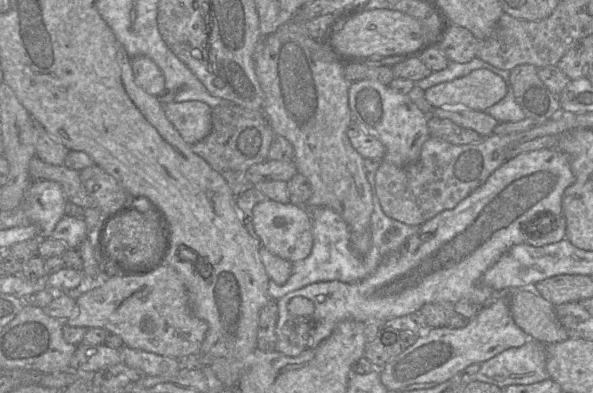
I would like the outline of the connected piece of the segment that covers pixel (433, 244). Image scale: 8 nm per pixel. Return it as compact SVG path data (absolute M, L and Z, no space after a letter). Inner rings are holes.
M545 148L540 150L524 152L515 156L514 158L507 160L500 167L498 167L481 186L479 186L466 198L460 201L455 208L442 211L441 213L437 214L436 216L434 216L433 218L431 218L430 220L426 221L421 226L419 226L419 230L413 236L411 236L401 248L385 255L382 258L375 272L369 275L368 277L353 283L344 283L341 281L312 283L301 289L290 292L284 295L282 298L280 298L278 301L276 301L278 308L278 319L275 330L277 336L275 351L280 352L286 356L291 356L291 357L299 356L306 349L316 347L324 339L328 338L332 334L337 324L347 319L352 319L364 323L370 323L373 321L387 321L387 320L396 320L397 322L397 319L403 316L418 312L420 308L427 303L434 303L434 302L456 303L460 301L469 301L478 304L480 306L486 306L488 303L500 297L508 297L510 313L514 322L520 329L522 329L529 336L530 339L533 339L543 344L559 343L567 340L569 336L556 316L555 306L553 306L549 301L545 300L542 296L540 296L531 288L516 289L513 291L496 291L493 288L486 286L482 283L482 276L512 246L526 243L528 236L530 236L527 228L529 228L531 224L535 224L535 222L539 221L540 219L545 219L548 220L548 228L549 228L550 220L548 217L550 217L550 219L553 219L552 225L554 225L557 218L562 217L563 193L565 189L569 187L573 182L574 182L574 174L571 170L569 159L564 153L557 150L556 148ZM294 297L305 297L311 300L314 304L314 311L311 315L306 316L306 319L310 319L313 322L322 322L324 323L325 326L325 329L323 330L322 333L312 334L312 336L308 340L307 347L299 346L291 341L292 324L295 324L297 320L296 317L291 315L290 312L288 311L288 303Z

